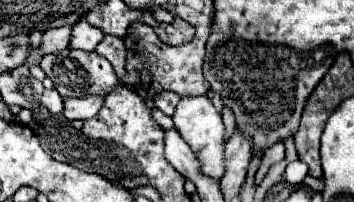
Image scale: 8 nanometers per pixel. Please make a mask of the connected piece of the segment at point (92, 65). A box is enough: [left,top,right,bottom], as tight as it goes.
[39,47,119,97]

